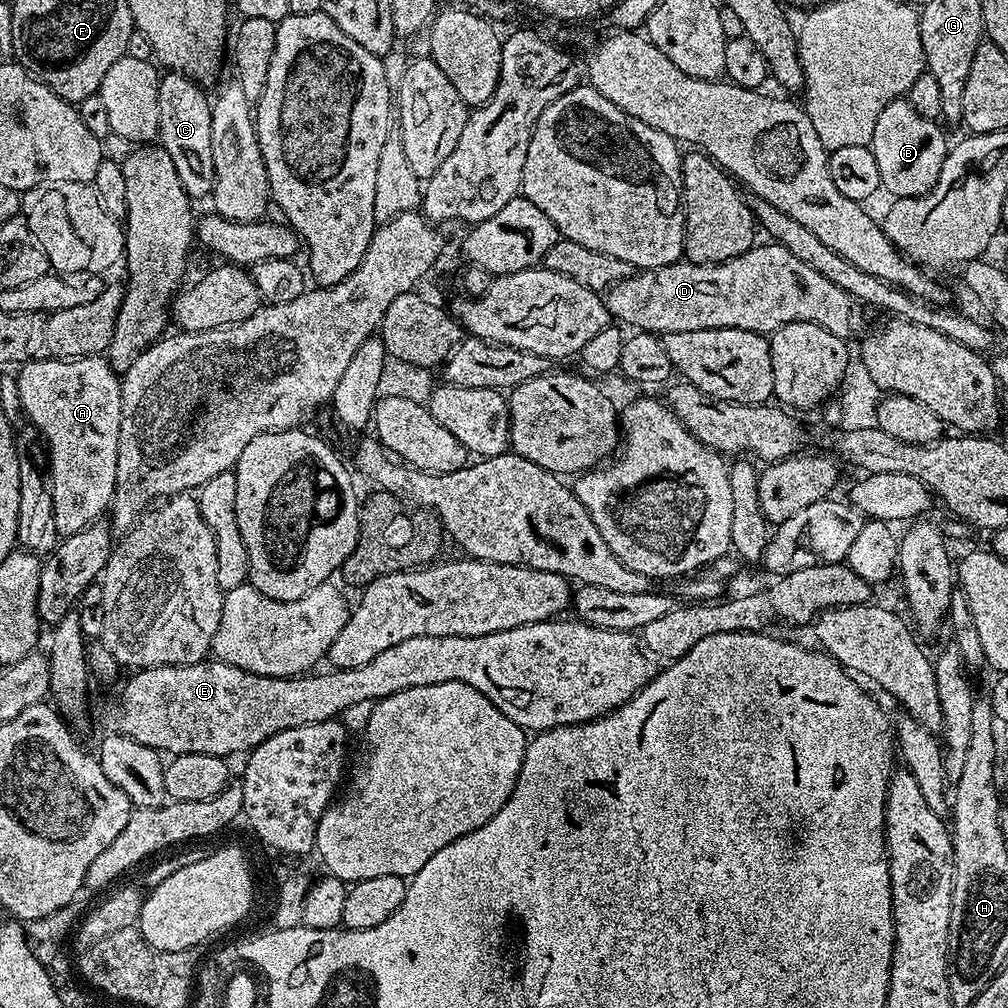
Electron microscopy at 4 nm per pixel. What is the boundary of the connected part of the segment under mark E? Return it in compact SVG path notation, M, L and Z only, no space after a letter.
M564 619L543 620L485 636L406 638L406 642L398 642L398 646L390 646L390 650L382 650L378 658L370 658L370 662L362 666L317 671L291 678L259 676L215 658L182 666L142 668L129 675L132 677L125 682L120 697L105 710L104 724L113 733L134 738L134 742L142 742L161 754L181 756L201 752L232 758L235 752L251 752L266 742L266 738L282 730L335 720L342 716L342 712L348 712L367 700L385 700L407 688L434 686L438 682L466 682L466 686L474 686L474 690L478 690L478 694L486 694L486 698L490 698L490 702L494 702L494 706L498 706L510 722L532 734L560 726L585 724L612 712L641 692L654 675L654 660L633 633L602 630L593 624L585 624L583 620Z

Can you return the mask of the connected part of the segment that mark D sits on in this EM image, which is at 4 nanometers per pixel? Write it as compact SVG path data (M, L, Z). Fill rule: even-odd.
M775 242L766 244L765 248L753 246L749 252L738 254L738 258L730 258L721 264L677 262L670 266L637 271L629 280L616 284L608 291L608 313L613 321L629 329L653 334L707 328L737 328L771 334L790 322L810 322L830 330L830 334L834 334L839 340L848 342L851 341L851 336L859 337L865 331L864 304L842 287L830 282L830 279L823 277L813 267L799 261L782 245Z

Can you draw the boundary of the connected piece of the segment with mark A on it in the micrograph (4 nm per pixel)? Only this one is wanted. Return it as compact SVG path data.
M103 355L83 356L77 360L32 360L29 364L19 365L16 381L18 382L18 398L20 411L26 417L27 423L33 424L45 444L48 445L48 465L52 471L52 493L54 494L54 526L57 537L67 538L70 534L78 534L88 524L95 524L100 516L109 511L112 502L112 491L116 489L116 475L118 474L118 430L122 430L122 390L121 377L113 370Z

